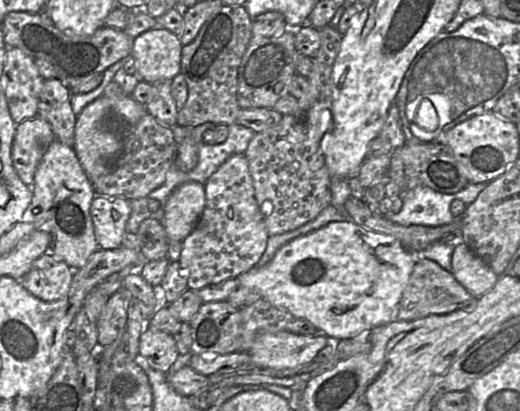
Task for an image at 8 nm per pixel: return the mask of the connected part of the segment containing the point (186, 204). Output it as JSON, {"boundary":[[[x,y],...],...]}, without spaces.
{"boundary":[[[186,182],[173,190],[169,196],[164,218],[160,221],[170,241],[183,241],[196,227],[205,208],[205,185],[196,182]]]}

